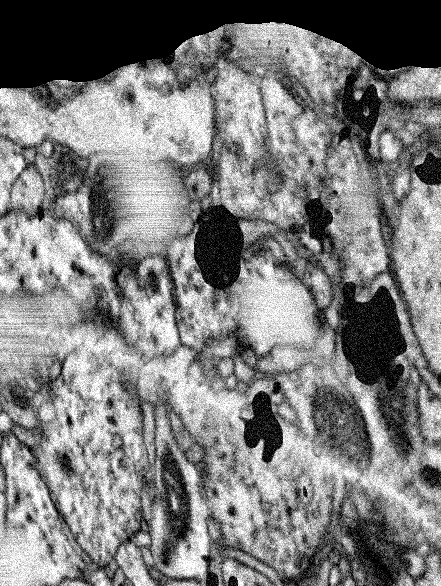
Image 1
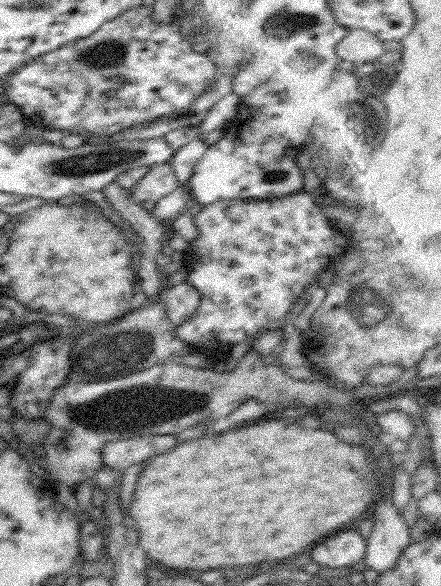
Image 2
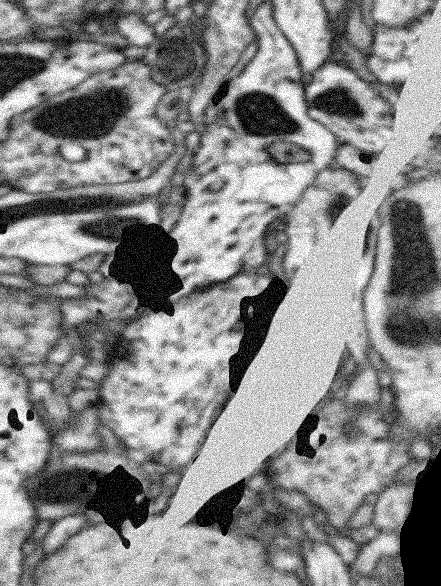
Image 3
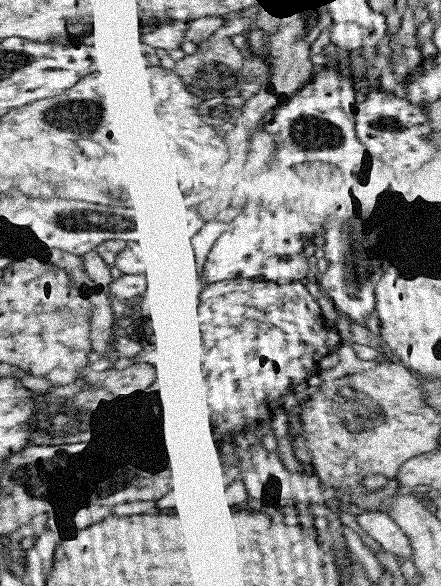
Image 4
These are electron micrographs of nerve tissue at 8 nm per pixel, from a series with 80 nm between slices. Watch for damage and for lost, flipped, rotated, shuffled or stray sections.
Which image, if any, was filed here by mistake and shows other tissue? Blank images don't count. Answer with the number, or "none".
none

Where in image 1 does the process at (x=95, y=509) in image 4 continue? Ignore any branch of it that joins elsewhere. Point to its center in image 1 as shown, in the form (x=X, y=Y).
(x=435, y=422)

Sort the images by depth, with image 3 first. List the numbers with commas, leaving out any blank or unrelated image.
3, 4, 2, 1

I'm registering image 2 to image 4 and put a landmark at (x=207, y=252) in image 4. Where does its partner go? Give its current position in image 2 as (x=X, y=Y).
(x=190, y=176)

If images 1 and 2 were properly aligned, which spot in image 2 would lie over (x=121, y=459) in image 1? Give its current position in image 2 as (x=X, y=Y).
(x=107, y=111)

